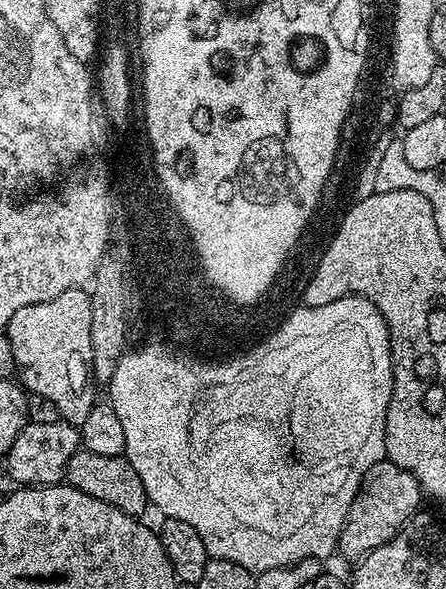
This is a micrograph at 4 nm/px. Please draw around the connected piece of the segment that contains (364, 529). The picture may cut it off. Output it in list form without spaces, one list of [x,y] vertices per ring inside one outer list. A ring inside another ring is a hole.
[[[386,459],[373,463],[361,479],[361,487],[353,499],[339,536],[340,554],[362,559],[369,556],[377,547],[389,543],[403,529],[403,524],[420,512],[421,490],[417,479],[405,467]]]

